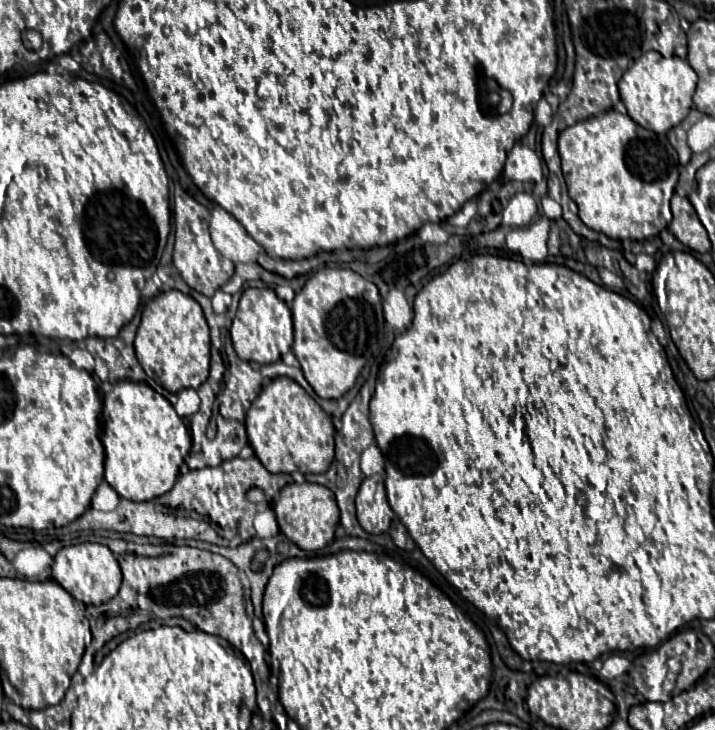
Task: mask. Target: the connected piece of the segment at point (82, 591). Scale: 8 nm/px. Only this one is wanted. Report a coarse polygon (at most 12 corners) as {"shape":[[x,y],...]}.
{"shape":[[103,544],[61,548],[53,578],[77,600],[103,604],[121,568]]}

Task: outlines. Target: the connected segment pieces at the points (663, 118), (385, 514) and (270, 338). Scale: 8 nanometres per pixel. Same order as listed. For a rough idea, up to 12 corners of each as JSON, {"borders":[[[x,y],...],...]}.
{"borders":[[[645,52],[619,80],[627,114],[663,134],[689,114],[697,74]],[[381,476],[357,492],[357,518],[365,532],[389,530],[393,510]],[[247,288],[231,326],[241,360],[281,360],[291,310],[269,288]]]}

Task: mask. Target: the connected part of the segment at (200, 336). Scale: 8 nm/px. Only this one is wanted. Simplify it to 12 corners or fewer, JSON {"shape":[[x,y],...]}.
{"shape":[[159,292],[141,316],[137,360],[167,392],[199,388],[211,340],[201,306]]}

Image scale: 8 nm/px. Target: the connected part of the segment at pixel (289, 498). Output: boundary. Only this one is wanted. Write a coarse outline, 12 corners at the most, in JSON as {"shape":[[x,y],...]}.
{"shape":[[287,484],[273,500],[281,532],[325,548],[339,524],[321,484]]}

